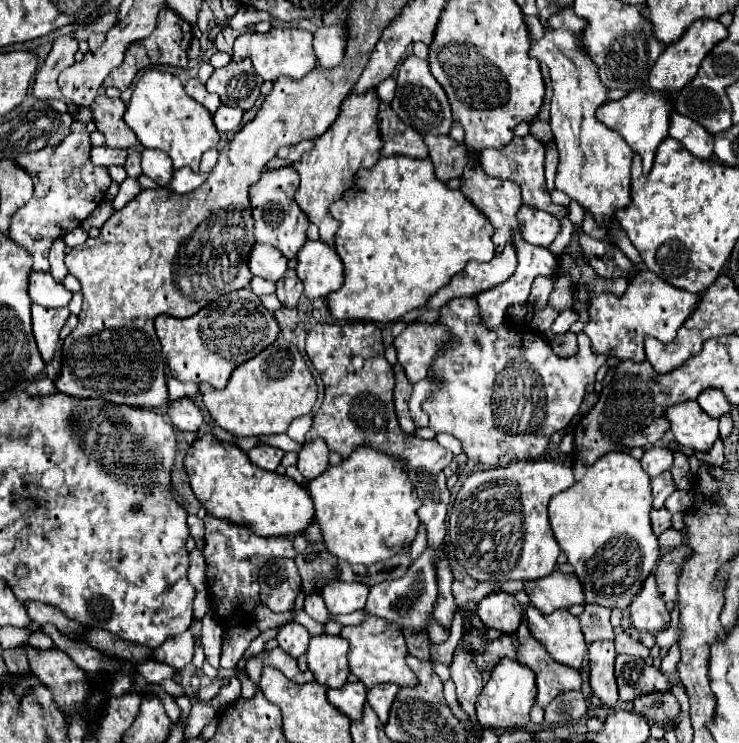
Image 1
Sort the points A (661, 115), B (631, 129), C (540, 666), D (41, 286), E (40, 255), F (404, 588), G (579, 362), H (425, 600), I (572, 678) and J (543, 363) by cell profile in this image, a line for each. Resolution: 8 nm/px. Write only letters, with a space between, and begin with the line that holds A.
A B
C I
D
E
F H
G J

